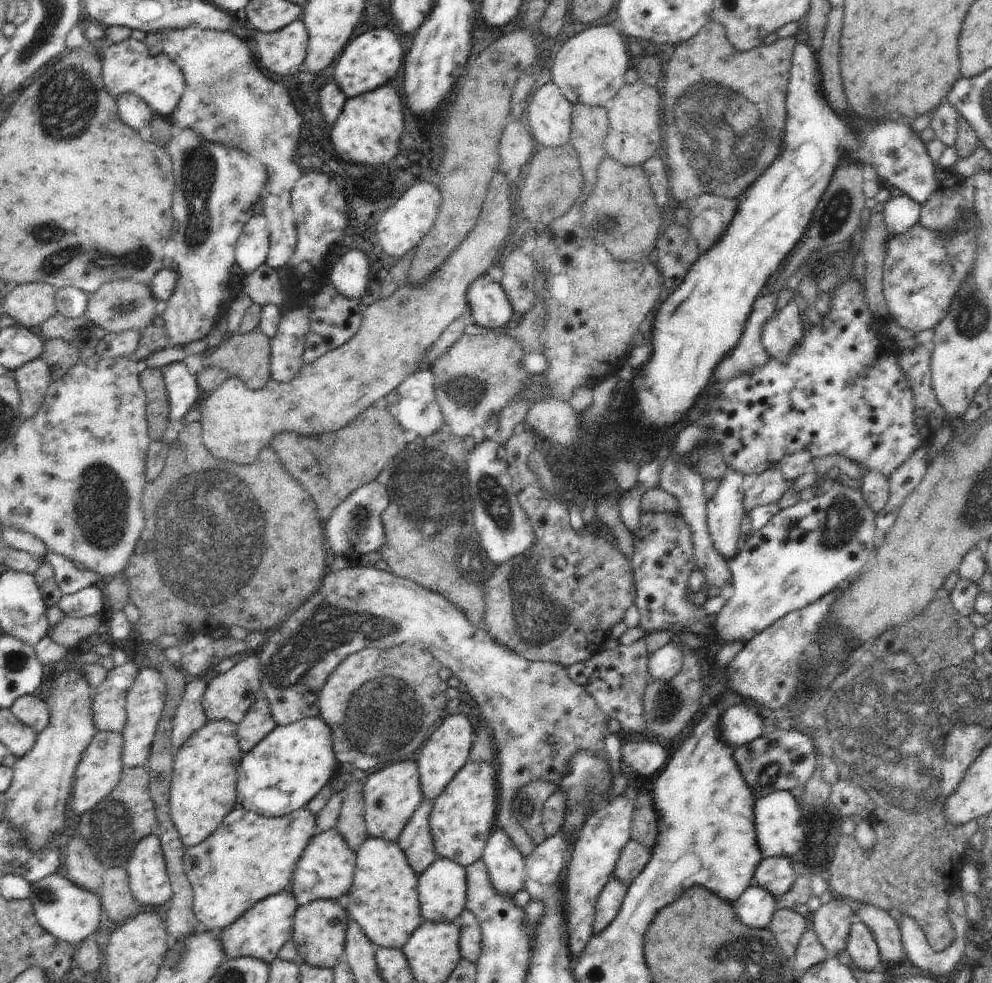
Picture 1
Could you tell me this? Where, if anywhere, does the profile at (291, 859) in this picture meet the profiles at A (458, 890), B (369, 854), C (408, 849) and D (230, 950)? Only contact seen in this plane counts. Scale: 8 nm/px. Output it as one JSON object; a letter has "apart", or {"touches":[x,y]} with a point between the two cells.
{"A":"apart","B":"apart","C":"apart","D":{"touches":[254,905]}}

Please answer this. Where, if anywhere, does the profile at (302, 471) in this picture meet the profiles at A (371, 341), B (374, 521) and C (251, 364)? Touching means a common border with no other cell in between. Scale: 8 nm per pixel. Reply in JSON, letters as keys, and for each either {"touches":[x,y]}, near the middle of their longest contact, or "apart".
{"A":{"touches":[319,434]},"B":{"touches":[346,498]},"C":"apart"}

